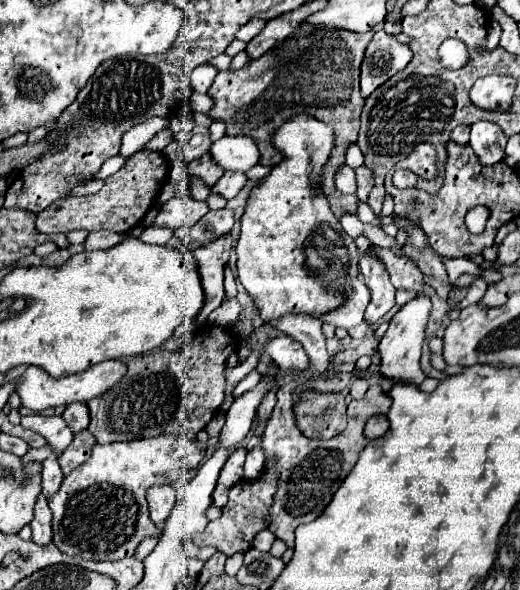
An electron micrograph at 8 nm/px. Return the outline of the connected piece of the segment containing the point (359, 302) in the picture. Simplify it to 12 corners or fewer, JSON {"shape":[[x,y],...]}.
{"shape":[[363,280],[351,282],[353,294],[321,320],[355,328],[363,322],[369,290]]}

